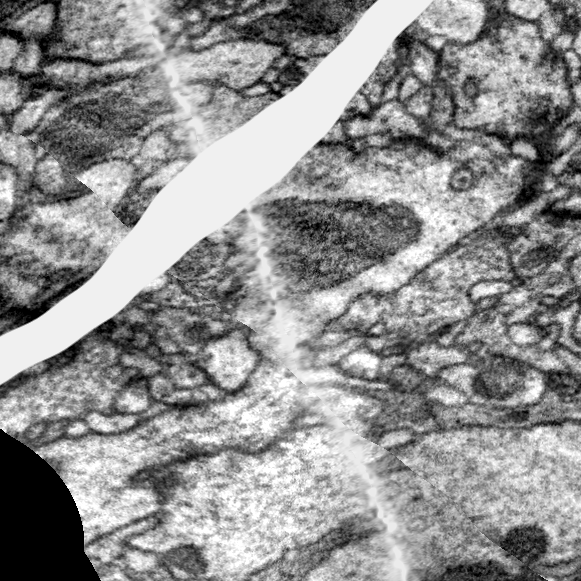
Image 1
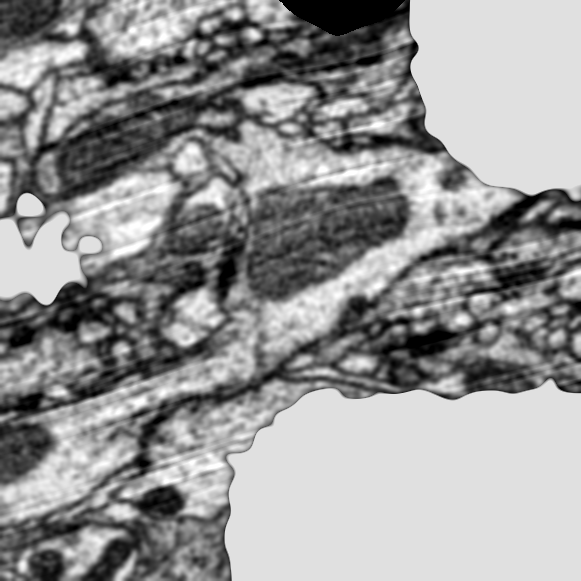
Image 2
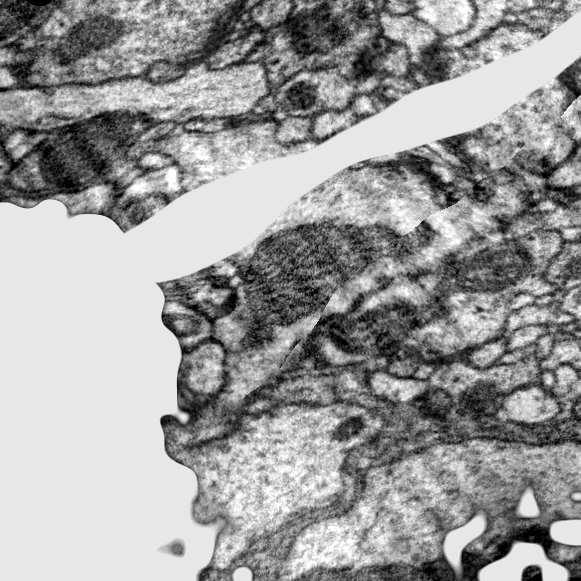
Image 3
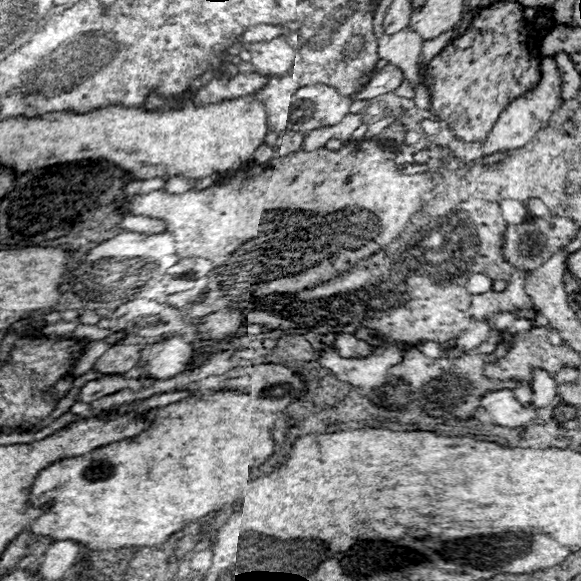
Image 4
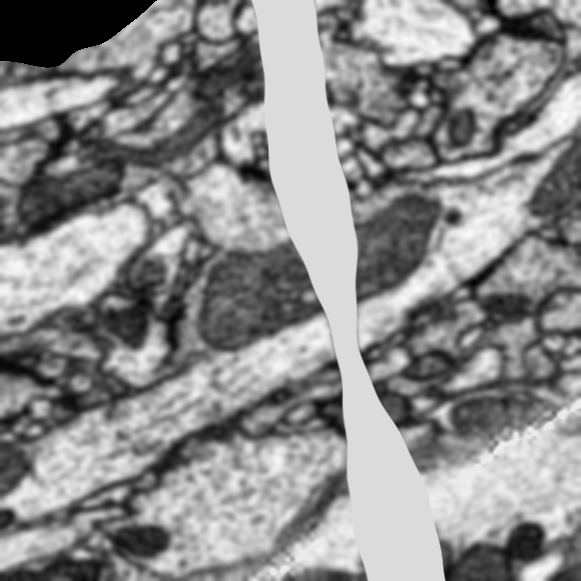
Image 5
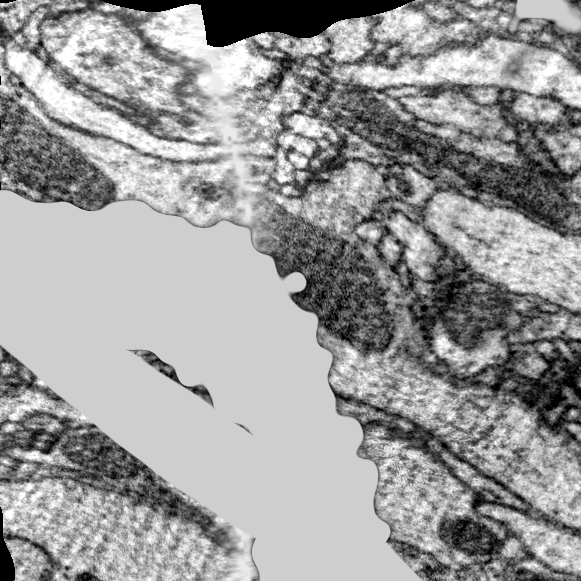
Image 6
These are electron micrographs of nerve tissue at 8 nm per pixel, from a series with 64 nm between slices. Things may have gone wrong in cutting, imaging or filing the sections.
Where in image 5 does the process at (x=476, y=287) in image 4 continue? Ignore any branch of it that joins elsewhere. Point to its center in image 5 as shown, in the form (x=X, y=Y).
(x=472, y=336)

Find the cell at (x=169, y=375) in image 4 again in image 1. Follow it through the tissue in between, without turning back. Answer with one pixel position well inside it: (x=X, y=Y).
(x=228, y=361)

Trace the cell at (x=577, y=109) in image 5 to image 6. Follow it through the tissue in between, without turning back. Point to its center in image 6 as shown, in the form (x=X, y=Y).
(x=59, y=101)

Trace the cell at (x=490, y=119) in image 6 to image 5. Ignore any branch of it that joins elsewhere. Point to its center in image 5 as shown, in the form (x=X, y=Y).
(x=121, y=120)

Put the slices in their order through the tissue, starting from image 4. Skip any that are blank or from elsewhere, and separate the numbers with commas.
4, 3, 1, 2, 5, 6

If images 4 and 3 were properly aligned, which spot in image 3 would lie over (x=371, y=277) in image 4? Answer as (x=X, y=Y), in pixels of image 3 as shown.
(x=416, y=290)

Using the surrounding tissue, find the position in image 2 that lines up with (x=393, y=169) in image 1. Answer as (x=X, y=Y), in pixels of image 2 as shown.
(x=383, y=167)

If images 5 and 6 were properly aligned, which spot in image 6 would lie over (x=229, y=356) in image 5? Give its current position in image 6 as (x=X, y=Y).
(x=371, y=363)

